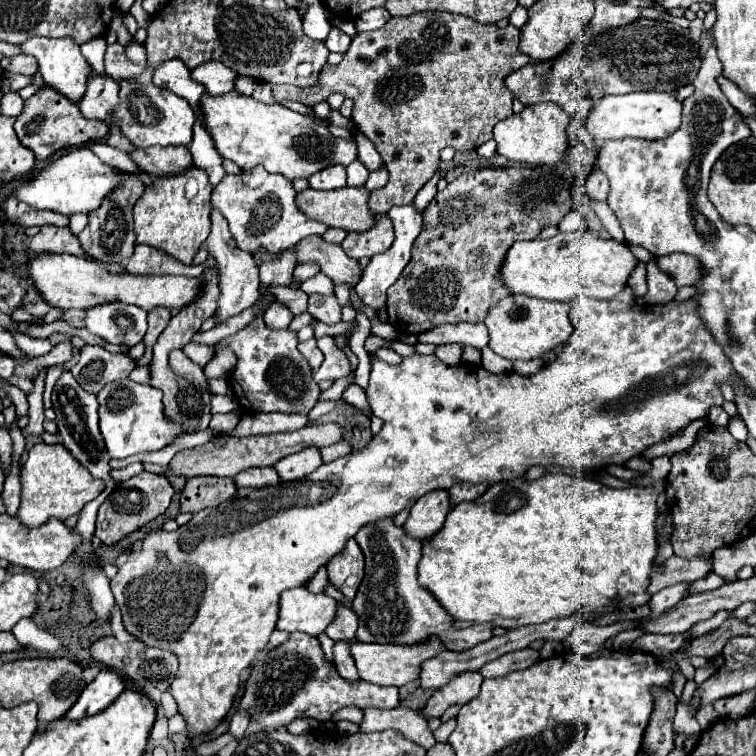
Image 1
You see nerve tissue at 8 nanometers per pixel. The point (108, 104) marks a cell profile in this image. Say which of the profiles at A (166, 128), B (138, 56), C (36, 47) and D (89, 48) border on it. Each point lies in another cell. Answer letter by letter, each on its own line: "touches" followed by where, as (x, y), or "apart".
A: touches (119, 99)
B: apart
C: touches (85, 89)
D: touches (98, 74)

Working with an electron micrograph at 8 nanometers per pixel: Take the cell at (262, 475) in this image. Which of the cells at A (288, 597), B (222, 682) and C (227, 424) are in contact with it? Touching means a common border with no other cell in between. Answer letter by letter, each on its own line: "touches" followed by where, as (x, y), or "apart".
A: apart
B: touches (260, 488)
C: apart

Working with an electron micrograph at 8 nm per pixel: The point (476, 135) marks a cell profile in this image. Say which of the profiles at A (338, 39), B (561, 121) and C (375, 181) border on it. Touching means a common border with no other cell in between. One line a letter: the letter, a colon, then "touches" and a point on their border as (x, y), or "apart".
A: touches (349, 46)
B: touches (497, 123)
C: touches (386, 182)

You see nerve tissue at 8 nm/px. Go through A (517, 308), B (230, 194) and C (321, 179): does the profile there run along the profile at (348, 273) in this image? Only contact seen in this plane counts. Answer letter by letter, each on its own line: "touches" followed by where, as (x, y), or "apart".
A: apart
B: touches (307, 237)
C: apart

